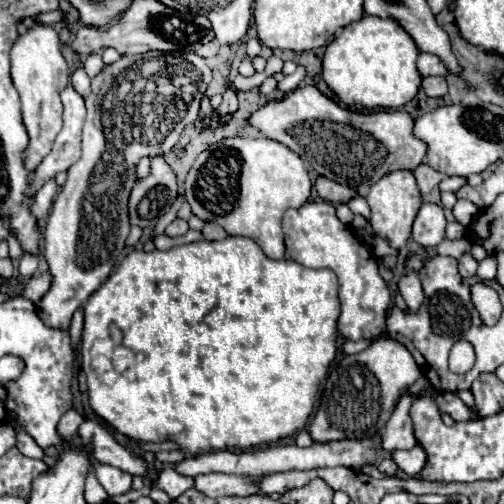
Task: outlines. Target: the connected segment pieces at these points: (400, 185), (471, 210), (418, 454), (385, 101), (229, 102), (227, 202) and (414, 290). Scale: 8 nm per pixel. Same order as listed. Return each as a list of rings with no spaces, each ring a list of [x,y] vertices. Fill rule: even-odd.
[[[399,170],[399,172],[389,172],[387,176],[383,176],[379,182],[375,182],[369,188],[367,204],[371,208],[369,222],[371,222],[371,228],[373,228],[375,236],[385,238],[391,244],[391,248],[395,248],[395,250],[403,248],[407,244],[409,236],[411,236],[413,220],[415,220],[415,216],[417,216],[417,212],[423,204],[413,172]]]
[[[457,200],[455,208],[453,208],[453,216],[459,224],[469,226],[471,220],[475,220],[475,216],[477,216],[477,206],[469,200]]]
[[[415,446],[411,450],[395,450],[391,454],[391,458],[397,462],[397,466],[407,472],[409,476],[417,476],[423,470],[423,464],[427,460],[427,454],[423,452],[423,448]]]
[[[363,16],[345,26],[339,36],[327,46],[323,56],[323,78],[333,94],[345,104],[359,104],[365,108],[403,108],[415,98],[421,88],[417,70],[419,48],[415,40],[395,22],[377,16]]]
[[[225,84],[225,90],[223,90],[223,104],[215,110],[215,118],[213,118],[213,126],[211,128],[217,128],[217,116],[223,114],[223,112],[235,112],[237,110],[237,92],[231,84]]]
[[[233,136],[201,152],[187,174],[185,198],[195,216],[219,224],[231,236],[247,236],[259,244],[265,256],[281,260],[285,256],[281,218],[287,208],[301,208],[311,196],[311,178],[303,160],[285,144],[261,136]]]
[[[407,272],[399,280],[399,292],[405,298],[409,310],[417,310],[423,302],[423,290],[421,290],[421,280],[417,272]]]

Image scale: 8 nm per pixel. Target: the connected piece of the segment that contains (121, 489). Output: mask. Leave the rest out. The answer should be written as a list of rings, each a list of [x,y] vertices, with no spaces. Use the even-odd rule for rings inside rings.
[[[97,464],[95,476],[109,496],[119,496],[119,494],[125,494],[127,490],[131,490],[131,474],[119,470],[115,466]]]

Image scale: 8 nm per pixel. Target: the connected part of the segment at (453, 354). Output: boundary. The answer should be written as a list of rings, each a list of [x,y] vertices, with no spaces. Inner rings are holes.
[[[456,342],[449,355],[449,370],[464,374],[473,368],[475,362],[475,352],[469,342]]]

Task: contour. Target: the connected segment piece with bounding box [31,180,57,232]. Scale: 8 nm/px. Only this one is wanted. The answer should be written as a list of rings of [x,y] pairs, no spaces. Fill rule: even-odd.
[[[49,180],[35,196],[33,200],[33,206],[31,206],[31,214],[35,216],[37,220],[37,228],[39,232],[45,230],[45,222],[47,222],[47,216],[49,216],[49,208],[53,204],[53,196],[57,194],[57,186],[53,180]]]

